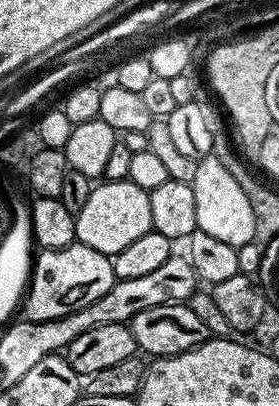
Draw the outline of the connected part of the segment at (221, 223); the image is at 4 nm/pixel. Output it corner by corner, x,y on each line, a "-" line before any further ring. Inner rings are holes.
214,155
206,156
196,166
196,173
190,185
194,194
196,207
196,226
206,234
211,234
221,242
230,242
230,246
241,248
246,242
257,239
256,219
250,206
250,198
246,198
246,190
238,186
234,174
226,170
226,166

